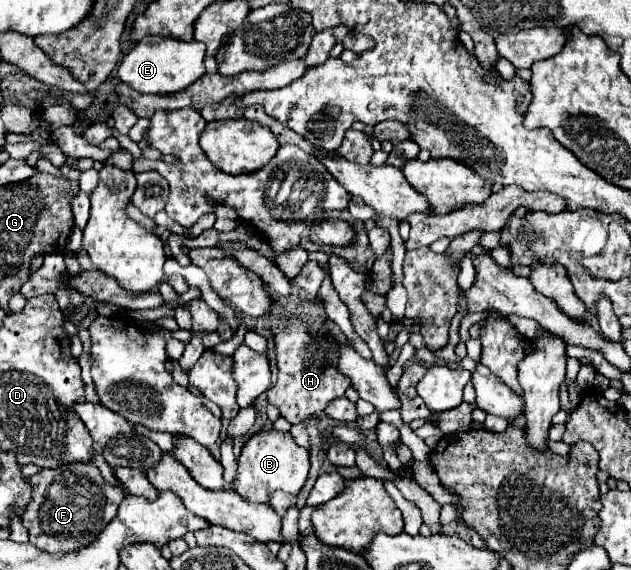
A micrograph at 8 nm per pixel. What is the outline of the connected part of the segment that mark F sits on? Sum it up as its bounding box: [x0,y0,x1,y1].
[23,463,123,553]

